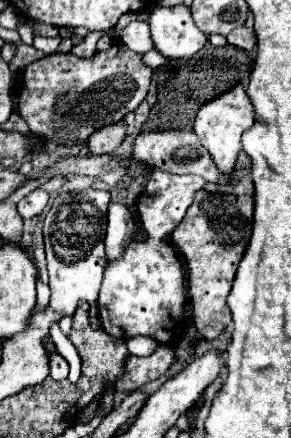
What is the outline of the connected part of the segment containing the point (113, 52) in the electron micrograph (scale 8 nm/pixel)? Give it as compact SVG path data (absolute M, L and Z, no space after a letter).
M112 43L108 51L98 51L90 59L78 59L72 53L46 55L22 71L26 93L22 91L18 97L18 113L30 131L44 141L58 145L86 143L94 131L136 111L146 99L152 75L154 69L144 65L142 55L132 53L122 43Z

